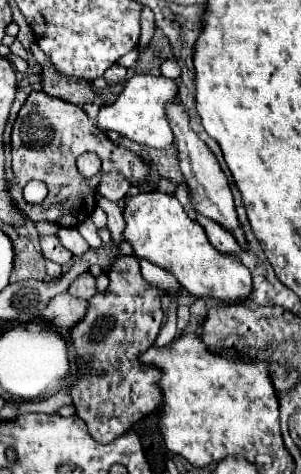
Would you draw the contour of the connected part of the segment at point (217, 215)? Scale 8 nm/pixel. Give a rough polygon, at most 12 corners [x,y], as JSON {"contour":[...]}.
{"contour":[[179,99],[167,105],[193,211],[249,249],[227,177]]}

